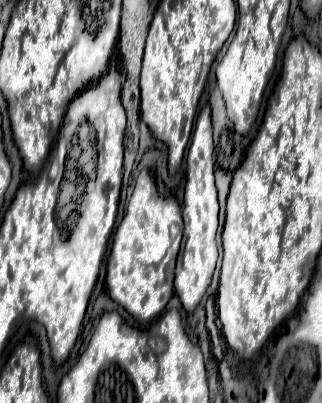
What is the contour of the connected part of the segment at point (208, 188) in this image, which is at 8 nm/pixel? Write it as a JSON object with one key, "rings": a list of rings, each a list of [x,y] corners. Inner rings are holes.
{"rings":[[[202,108],[196,118],[196,128],[192,134],[192,142],[186,156],[186,188],[184,188],[184,236],[186,246],[182,252],[182,268],[176,268],[174,290],[182,300],[186,312],[194,312],[200,304],[202,296],[206,294],[212,274],[218,260],[218,246],[216,246],[216,230],[218,230],[218,192],[214,184],[214,144],[212,144],[212,126],[210,126],[210,108]]]}

